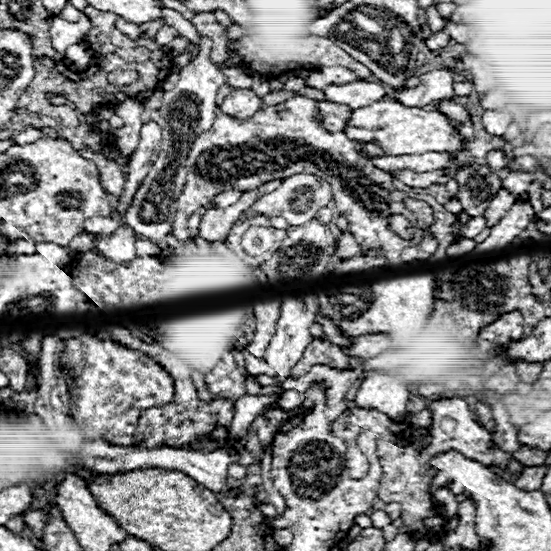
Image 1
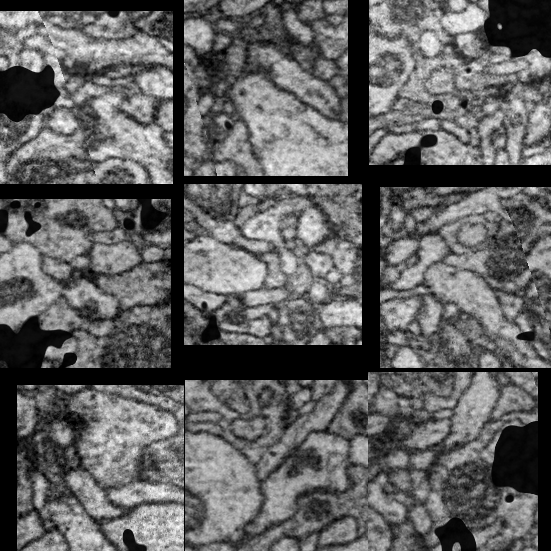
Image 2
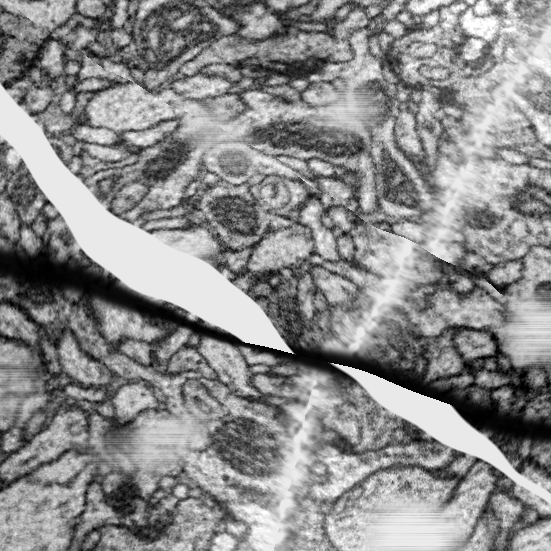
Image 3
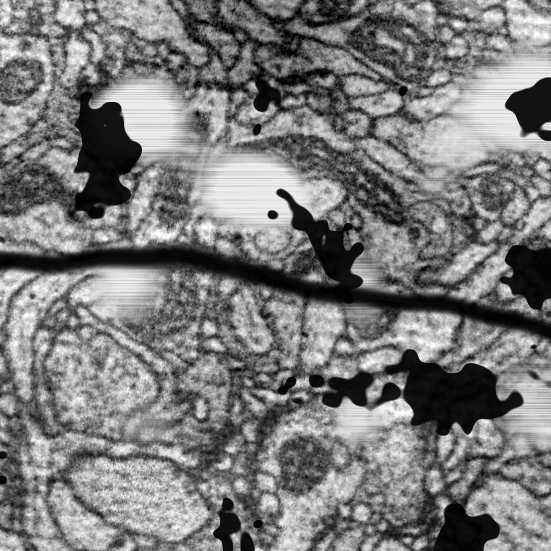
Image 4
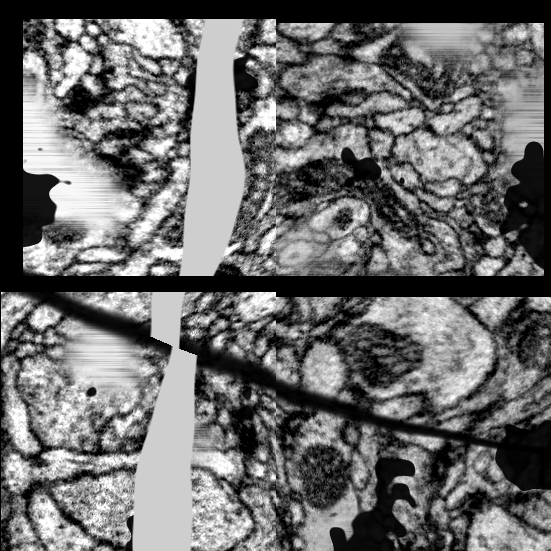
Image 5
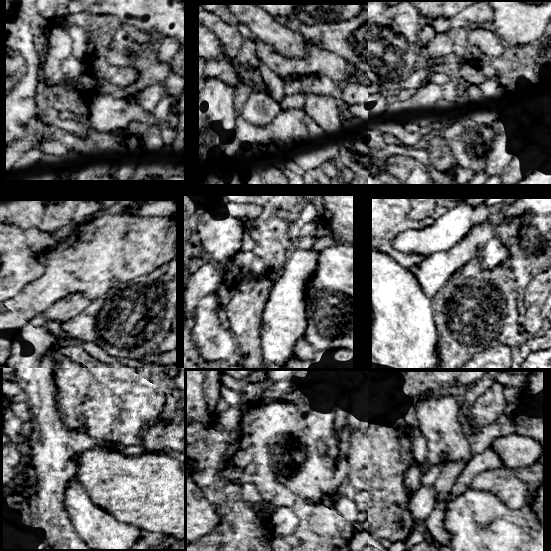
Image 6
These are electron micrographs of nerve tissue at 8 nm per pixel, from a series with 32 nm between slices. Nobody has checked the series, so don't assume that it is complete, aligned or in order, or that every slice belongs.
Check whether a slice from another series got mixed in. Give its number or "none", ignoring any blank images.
none

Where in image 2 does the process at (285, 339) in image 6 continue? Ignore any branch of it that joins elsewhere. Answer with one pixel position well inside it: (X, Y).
(473, 412)

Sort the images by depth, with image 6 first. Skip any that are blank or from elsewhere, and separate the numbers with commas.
6, 4, 5, 1, 3, 2

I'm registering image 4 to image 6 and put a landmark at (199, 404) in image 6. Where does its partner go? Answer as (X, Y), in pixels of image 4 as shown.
(224, 412)

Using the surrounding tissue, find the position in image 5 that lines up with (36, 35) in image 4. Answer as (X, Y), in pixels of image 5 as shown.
(35, 44)

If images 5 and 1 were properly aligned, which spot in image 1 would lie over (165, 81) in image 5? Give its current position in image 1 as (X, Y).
(144, 47)

